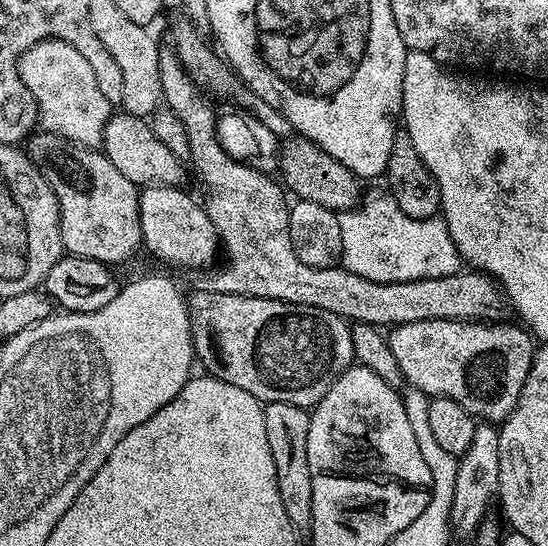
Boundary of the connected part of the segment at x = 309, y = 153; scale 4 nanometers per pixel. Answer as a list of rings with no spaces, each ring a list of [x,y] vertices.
[[[297,136],[292,140],[286,141],[280,147],[280,174],[282,178],[280,178],[280,181],[283,183],[284,189],[294,199],[321,204],[323,208],[334,212],[352,210],[354,206],[358,205],[359,199],[362,197],[362,183],[357,175],[350,172],[343,164],[335,161],[330,154],[323,152],[314,142],[309,141],[308,138]]]

